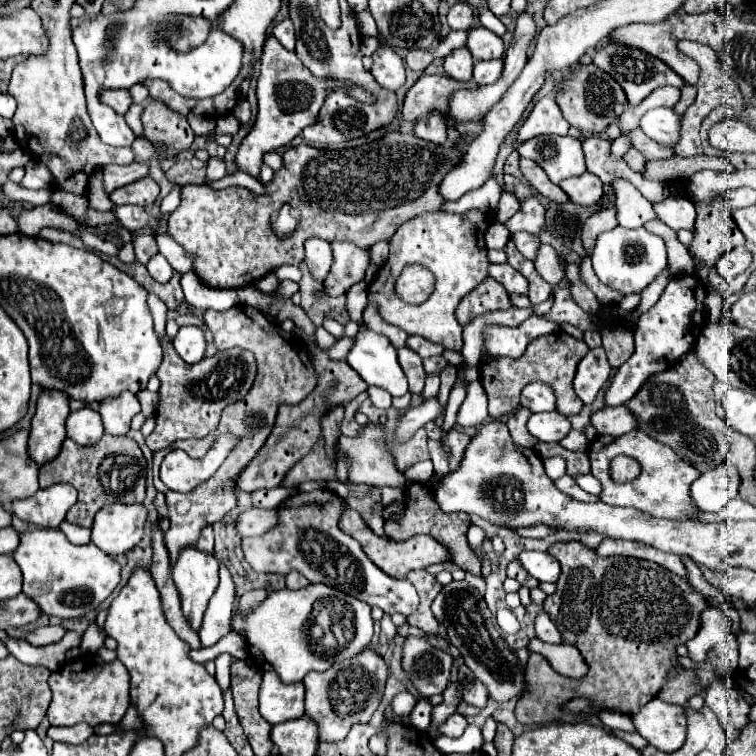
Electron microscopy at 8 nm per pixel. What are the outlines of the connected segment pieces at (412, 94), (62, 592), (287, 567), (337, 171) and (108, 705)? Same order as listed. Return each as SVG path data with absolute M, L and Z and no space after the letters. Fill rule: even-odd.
M424 74L407 90L405 100L401 104L403 120L413 122L427 114L429 110L439 110L447 117L449 111L449 96L461 88L474 88L478 86L472 79L460 82L446 75Z
M35 530L27 534L19 534L19 546L11 554L13 560L19 564L23 572L23 594L31 598L43 614L55 616L55 618L77 618L85 616L87 612L95 610L119 584L119 564L115 558L103 554L95 544L83 544L75 546L71 544L61 530Z
M299 492L291 496L287 502L279 506L279 524L257 538L243 538L245 560L255 572L277 572L289 574L291 570L301 572L309 582L321 582L331 588L337 588L349 596L355 596L369 606L379 606L385 614L413 614L419 606L419 594L409 580L395 580L381 572L361 550L361 546L347 534L343 534L337 526L341 512L345 510L345 502L329 492ZM271 546L279 546L279 550L271 550Z
M387 132L383 138L369 144L345 150L323 150L309 144L299 144L283 152L283 164L275 172L275 180L263 184L265 194L255 194L243 186L229 186L213 190L205 184L187 184L181 188L181 204L171 212L167 222L169 236L193 258L193 272L205 284L205 276L217 286L211 288L243 288L259 282L263 276L283 264L301 264L305 257L304 244L309 238L323 238L327 242L353 242L363 250L369 250L375 242L389 240L395 230L427 212L437 212L445 204L439 184L457 164L461 164L461 144L431 144L415 134ZM281 204L291 204L299 214L299 226L287 240L271 244L271 214Z
M83 654L65 662L49 676L49 686L53 692L53 700L47 710L51 726L75 726L79 722L87 722L89 726L103 722L117 724L131 704L127 668L119 660L103 662L99 654Z

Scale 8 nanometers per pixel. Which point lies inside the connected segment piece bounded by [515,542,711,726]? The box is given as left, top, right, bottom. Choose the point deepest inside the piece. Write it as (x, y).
(627, 616)

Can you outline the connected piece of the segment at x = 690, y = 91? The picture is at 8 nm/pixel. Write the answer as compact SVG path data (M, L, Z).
M685 84L681 88L681 100L675 104L675 110L677 112L685 112L695 102L695 96L697 96L697 88L691 86L691 84Z

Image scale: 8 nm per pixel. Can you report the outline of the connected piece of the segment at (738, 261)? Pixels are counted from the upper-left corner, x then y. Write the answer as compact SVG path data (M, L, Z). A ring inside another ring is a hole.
M737 246L737 248L731 248L729 252L721 254L715 267L718 274L731 282L737 274L747 270L749 264L751 264L751 252L745 246Z

